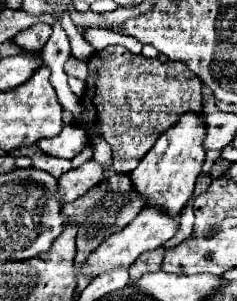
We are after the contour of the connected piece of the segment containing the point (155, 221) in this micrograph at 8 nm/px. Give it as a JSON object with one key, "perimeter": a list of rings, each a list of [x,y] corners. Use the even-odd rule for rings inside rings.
{"perimeter":[[[144,208],[132,220],[132,224],[128,224],[122,232],[112,234],[112,238],[108,238],[102,246],[98,246],[88,256],[88,262],[84,264],[84,276],[96,278],[96,276],[100,276],[104,272],[110,272],[110,270],[116,270],[116,268],[128,268],[130,264],[134,264],[138,260],[138,256],[142,252],[160,248],[166,240],[170,240],[178,232],[178,222],[180,222],[180,216],[168,216],[162,210],[146,210]]]}

